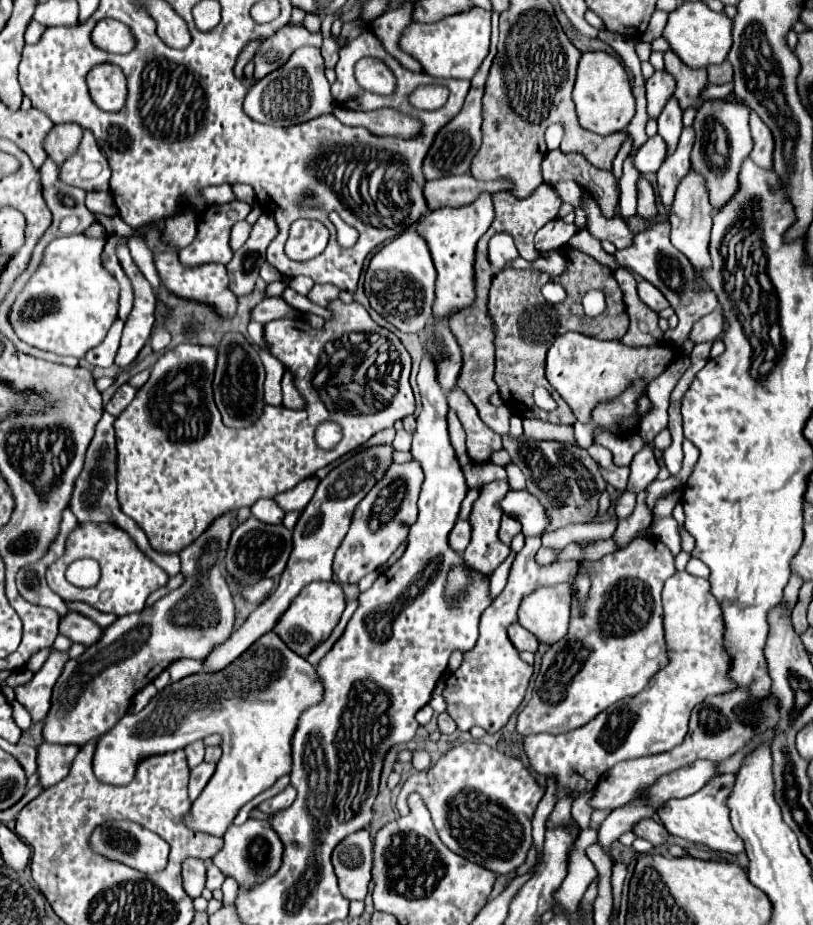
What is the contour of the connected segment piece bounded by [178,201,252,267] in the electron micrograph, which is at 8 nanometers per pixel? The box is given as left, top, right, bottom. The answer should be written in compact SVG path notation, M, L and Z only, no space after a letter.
M232 201L232 203L224 203L224 205L210 205L200 217L198 217L198 235L194 239L194 243L190 247L184 247L178 253L178 259L184 267L198 267L202 263L222 263L226 265L232 259L232 249L228 245L230 241L230 229L234 223L244 221L246 215L250 213L252 205L244 203L244 201Z

